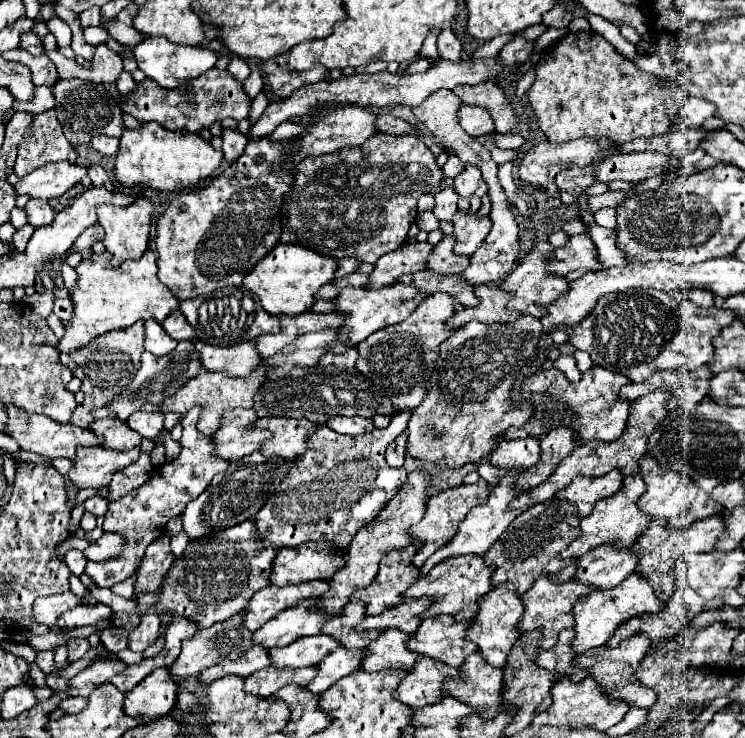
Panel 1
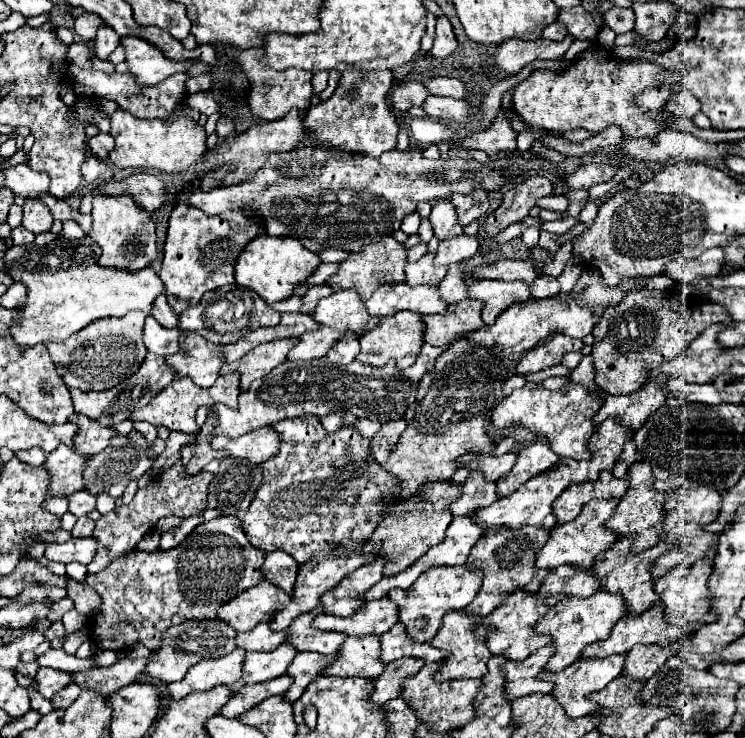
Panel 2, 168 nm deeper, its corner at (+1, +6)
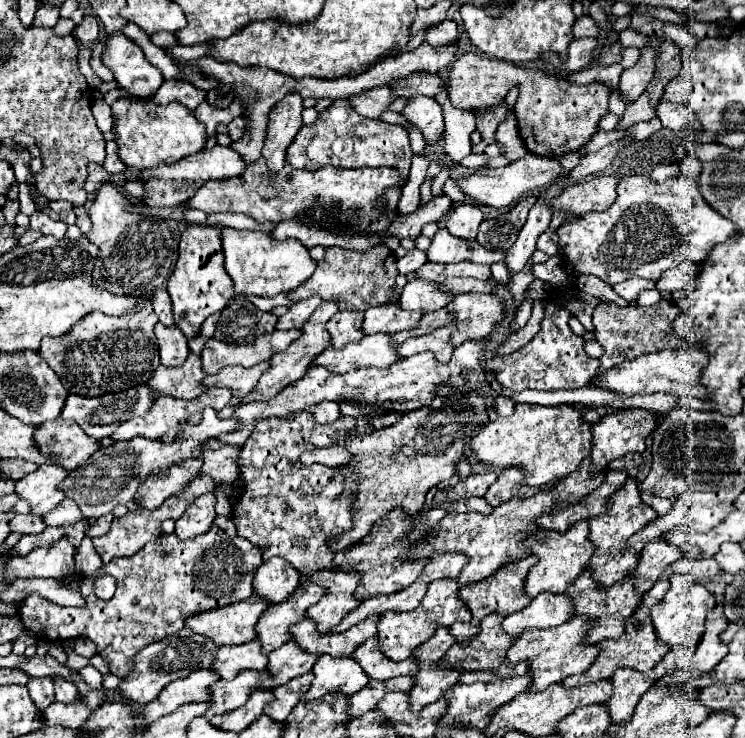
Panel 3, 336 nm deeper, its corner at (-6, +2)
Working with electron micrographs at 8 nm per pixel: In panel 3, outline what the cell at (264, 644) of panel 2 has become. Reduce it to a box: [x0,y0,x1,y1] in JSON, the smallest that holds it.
[211,640,267,678]

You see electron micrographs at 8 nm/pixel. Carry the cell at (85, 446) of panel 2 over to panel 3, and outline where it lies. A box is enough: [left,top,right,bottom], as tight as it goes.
[35,420,101,470]

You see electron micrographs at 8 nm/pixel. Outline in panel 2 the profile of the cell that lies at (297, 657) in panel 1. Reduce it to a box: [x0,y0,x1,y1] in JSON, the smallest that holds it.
[230,644,296,696]

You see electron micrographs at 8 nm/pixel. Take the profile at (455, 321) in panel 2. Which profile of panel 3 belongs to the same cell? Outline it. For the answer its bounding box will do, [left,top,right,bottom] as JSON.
[397,322,455,362]

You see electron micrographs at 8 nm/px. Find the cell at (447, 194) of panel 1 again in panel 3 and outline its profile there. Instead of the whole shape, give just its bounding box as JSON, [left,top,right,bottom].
[427,228,507,264]

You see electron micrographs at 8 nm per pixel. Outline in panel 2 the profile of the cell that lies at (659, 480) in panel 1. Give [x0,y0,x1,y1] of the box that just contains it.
[608,462,672,554]

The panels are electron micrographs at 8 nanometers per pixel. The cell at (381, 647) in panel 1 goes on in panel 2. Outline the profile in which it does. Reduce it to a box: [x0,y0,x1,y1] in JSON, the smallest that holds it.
[322,636,384,678]

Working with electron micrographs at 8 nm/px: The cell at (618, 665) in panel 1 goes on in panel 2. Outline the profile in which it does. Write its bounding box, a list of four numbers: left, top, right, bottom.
[540,656,624,718]

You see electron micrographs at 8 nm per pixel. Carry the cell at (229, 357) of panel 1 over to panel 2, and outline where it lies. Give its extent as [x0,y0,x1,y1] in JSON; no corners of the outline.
[164,332,224,388]

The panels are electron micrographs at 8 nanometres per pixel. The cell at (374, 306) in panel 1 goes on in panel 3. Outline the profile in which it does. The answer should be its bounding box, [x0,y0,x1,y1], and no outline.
[253,302,339,400]

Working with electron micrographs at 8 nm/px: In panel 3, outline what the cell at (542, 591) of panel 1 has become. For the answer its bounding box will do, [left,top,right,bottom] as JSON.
[441,614,529,676]

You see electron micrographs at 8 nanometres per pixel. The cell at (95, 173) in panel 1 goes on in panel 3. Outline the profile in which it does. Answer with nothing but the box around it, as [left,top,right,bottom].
[85,164,111,192]

